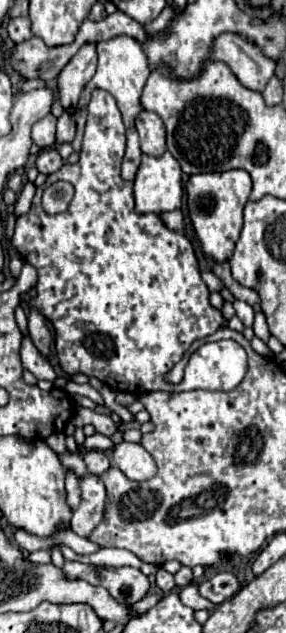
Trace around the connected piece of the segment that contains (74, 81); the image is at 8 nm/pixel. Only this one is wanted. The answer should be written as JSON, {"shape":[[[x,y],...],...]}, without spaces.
{"shape":[[[84,43],[80,51],[70,59],[70,63],[58,75],[60,103],[66,111],[76,108],[80,91],[96,71],[96,43]]]}

